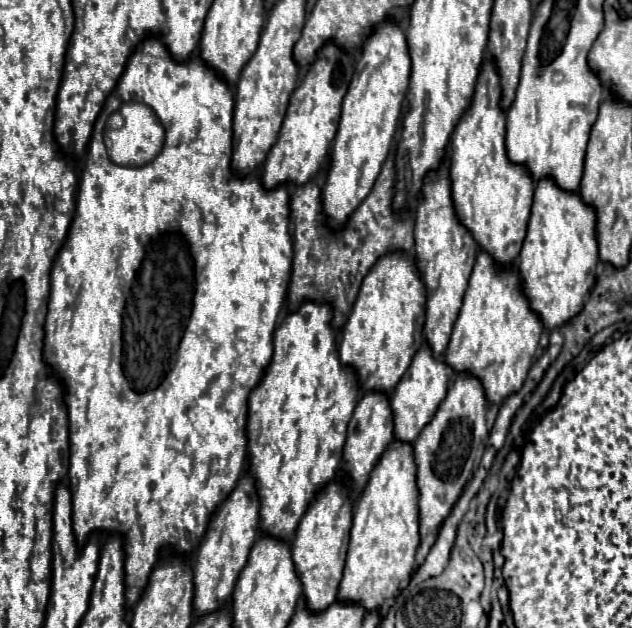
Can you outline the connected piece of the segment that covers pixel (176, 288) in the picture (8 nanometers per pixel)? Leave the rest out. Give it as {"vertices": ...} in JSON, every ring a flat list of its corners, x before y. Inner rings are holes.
{"vertices":[[146,38,142,40,134,52,130,54,128,62,126,62,126,68,116,84,116,88,110,92,110,96,106,98,106,104,102,108,102,112,98,114,96,118,96,124,94,124,94,130,92,130,92,138,88,142,88,150,86,150,86,158,84,158,84,170,82,170,82,180,80,180,80,190,78,190,78,200,76,200,76,210,74,210,74,216,72,216,72,222,70,222,70,228,68,228,68,236,62,244,62,248,58,250,58,256,54,260,54,266,52,266,52,274,50,274,50,304,48,304,48,316,46,316,46,340,44,340,44,356,46,356,46,362,54,368,54,372,58,374,58,378,64,382,66,386,66,406,68,406,68,418,70,418,70,470,68,470,68,480,70,480,70,492,72,492,72,522,74,522,74,534,76,534,76,540,78,544,84,544,88,540,88,536,96,530,100,530,104,536,108,534,122,534,124,536,124,552,126,552,126,598,128,598,128,606,132,606,134,602,138,602,146,582,148,582,148,576,152,572,152,568,158,564,158,554,160,554,160,548,164,546,172,546,176,554,192,554,196,550,196,546,200,544,200,538,204,536,204,530,208,526,208,518,212,518,212,510,216,510,216,506,228,496,228,490,232,490,232,486,236,486,240,474,244,472,244,462,246,462,246,450,248,450,248,438,246,438,246,418,248,418,248,394,252,392,252,388,260,382,266,366,270,364,272,360,272,334,276,330,276,324,278,324,278,316,280,316,280,310,282,310,282,304,284,304,284,298,286,298,286,290,288,290,288,282,290,282,290,270,292,270,292,236,290,236,290,222,288,222,288,186,286,184,280,184,272,190,264,188,260,178,256,174,246,174,246,176,238,176,232,166,230,166,230,160,232,160,232,114,234,114,234,90,232,86,212,68,208,66,198,54,190,56,186,62,176,62,170,54,168,54,168,48,164,46,162,40,158,38],[122,100,140,100,140,102,146,102,148,100,148,106,156,112,156,116,162,120,162,126,166,130,166,140,164,140,164,148,162,152,156,156,154,162,146,164,146,166,140,166,140,168,128,168,128,166,118,166,118,164,112,164,110,158,106,156,106,148,104,148,104,142,102,142,102,128,108,120,108,116,118,110,122,106],[156,310,162,310,162,322,156,314]]}

